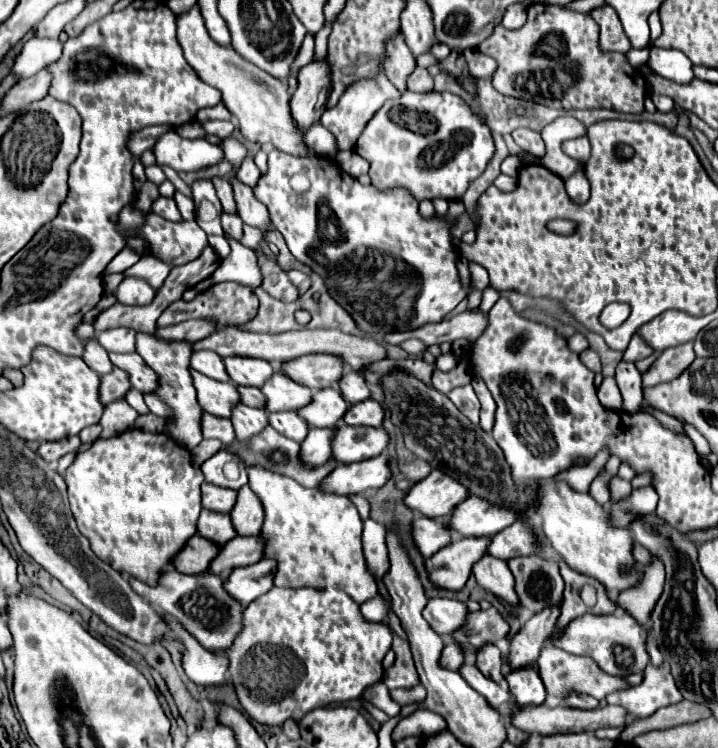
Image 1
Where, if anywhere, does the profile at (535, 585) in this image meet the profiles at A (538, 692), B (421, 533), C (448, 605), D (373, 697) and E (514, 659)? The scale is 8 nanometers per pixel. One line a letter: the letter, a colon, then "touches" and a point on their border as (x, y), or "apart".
A: apart
B: apart
C: apart
D: apart
E: touches (548, 606)

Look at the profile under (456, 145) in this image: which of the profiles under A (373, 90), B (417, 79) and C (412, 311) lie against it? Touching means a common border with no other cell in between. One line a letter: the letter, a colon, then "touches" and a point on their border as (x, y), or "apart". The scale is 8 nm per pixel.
A: touches (373, 116)
B: touches (419, 92)
C: touches (394, 187)

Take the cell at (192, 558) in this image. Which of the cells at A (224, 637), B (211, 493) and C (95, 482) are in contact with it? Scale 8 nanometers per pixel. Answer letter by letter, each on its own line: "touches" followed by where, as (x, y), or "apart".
A: touches (187, 573)
B: apart
C: touches (182, 548)

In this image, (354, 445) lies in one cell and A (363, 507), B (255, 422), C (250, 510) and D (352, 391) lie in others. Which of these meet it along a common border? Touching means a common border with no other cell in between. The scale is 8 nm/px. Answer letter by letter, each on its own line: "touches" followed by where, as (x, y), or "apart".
A: apart
B: apart
C: apart
D: apart

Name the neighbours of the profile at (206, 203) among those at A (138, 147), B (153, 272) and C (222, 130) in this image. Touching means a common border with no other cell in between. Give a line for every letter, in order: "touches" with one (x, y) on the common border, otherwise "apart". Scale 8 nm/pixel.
A: apart
B: apart
C: apart

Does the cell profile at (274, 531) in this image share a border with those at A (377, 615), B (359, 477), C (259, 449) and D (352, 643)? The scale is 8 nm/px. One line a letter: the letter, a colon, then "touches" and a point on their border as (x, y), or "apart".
A: touches (368, 599)
B: touches (333, 492)
C: touches (283, 475)
D: touches (320, 589)

